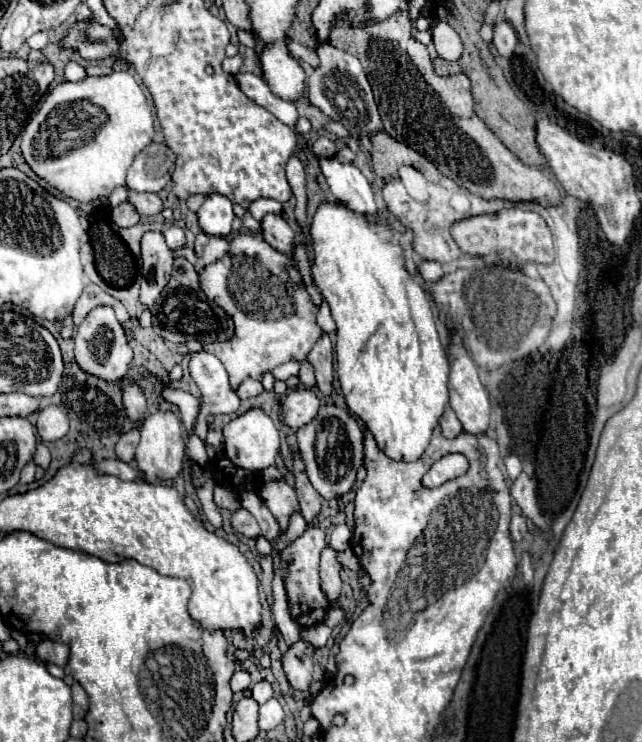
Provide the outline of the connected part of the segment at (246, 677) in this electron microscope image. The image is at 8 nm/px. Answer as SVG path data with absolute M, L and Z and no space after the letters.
M241 670L241 672L235 672L233 678L231 678L231 690L233 692L243 692L247 690L251 684L251 674L247 670Z

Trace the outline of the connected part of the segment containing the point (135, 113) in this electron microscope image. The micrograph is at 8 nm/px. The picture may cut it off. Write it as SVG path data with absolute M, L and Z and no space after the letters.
M115 70L109 76L89 76L83 82L57 84L21 136L21 152L31 170L47 184L77 202L91 202L109 196L117 186L125 186L125 172L137 152L153 140L153 112L131 72Z

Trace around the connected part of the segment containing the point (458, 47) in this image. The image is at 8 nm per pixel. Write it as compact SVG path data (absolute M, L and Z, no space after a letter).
M441 20L431 22L431 36L433 36L433 44L437 50L437 56L443 60L459 60L463 54L463 44L459 34Z

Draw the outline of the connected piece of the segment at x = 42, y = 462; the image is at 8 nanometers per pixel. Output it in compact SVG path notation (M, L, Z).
M39 442L37 444L37 452L35 452L35 456L33 456L33 462L35 464L39 464L39 466L43 466L43 468L47 468L49 466L49 450L47 450L47 446L43 444L43 442Z

